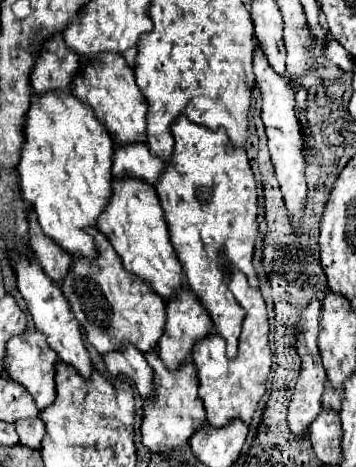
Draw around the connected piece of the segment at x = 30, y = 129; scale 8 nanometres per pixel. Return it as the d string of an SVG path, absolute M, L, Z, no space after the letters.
M50 92L32 98L26 116L26 144L18 164L20 190L34 206L44 234L62 250L86 260L98 256L88 228L96 228L96 220L114 196L112 156L114 142L108 130L72 94Z

